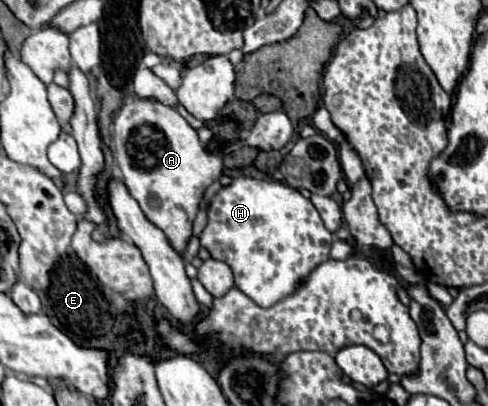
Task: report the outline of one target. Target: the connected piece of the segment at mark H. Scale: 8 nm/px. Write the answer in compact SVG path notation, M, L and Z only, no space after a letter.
M244 176L234 178L230 186L224 186L214 196L208 208L208 226L200 234L200 246L204 246L212 258L226 262L234 272L236 286L262 308L268 308L292 294L310 270L328 260L330 244L332 232L324 228L324 222L320 220L316 208L312 208L312 202L296 188L284 182L266 182Z

